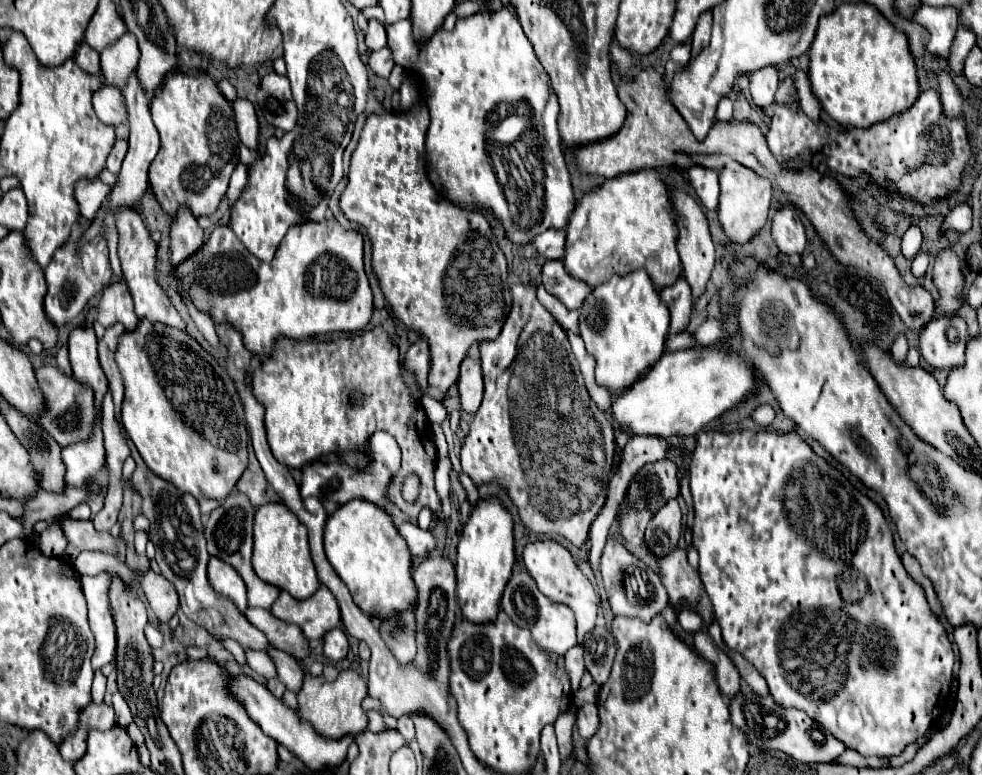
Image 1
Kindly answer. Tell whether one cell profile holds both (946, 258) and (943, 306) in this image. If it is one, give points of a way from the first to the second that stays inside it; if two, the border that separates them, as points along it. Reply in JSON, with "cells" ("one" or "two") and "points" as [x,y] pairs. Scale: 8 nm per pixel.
{"cells":"one","points":[[953,277]]}

